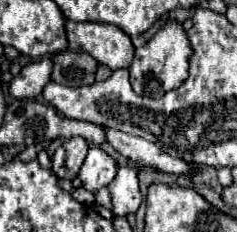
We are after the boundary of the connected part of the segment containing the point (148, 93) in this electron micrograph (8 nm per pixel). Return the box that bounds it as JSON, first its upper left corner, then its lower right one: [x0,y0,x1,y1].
[129,21,193,97]

